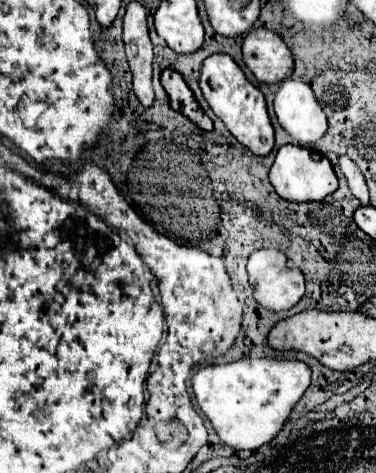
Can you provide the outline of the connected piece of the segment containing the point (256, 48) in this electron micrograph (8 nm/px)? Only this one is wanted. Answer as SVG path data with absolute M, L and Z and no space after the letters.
M254 29L242 43L244 63L260 83L280 83L294 71L292 53L286 43L268 29Z

